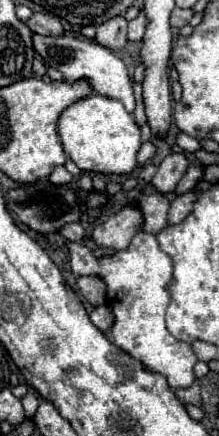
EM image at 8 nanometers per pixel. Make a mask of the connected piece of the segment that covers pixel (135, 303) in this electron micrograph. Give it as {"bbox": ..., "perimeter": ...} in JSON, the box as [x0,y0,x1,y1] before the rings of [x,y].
{"bbox":[68,230,198,390],"perimeter":[[[140,230],[126,250],[114,252],[112,256],[94,256],[88,246],[78,242],[68,242],[68,246],[70,268],[76,278],[98,276],[106,282],[106,298],[114,312],[114,324],[106,330],[106,338],[132,358],[140,360],[148,372],[166,376],[172,390],[190,388],[194,382],[192,368],[198,358],[190,344],[176,340],[166,328],[164,314],[170,304],[168,284],[172,280],[172,258],[160,250],[156,236]]]}

